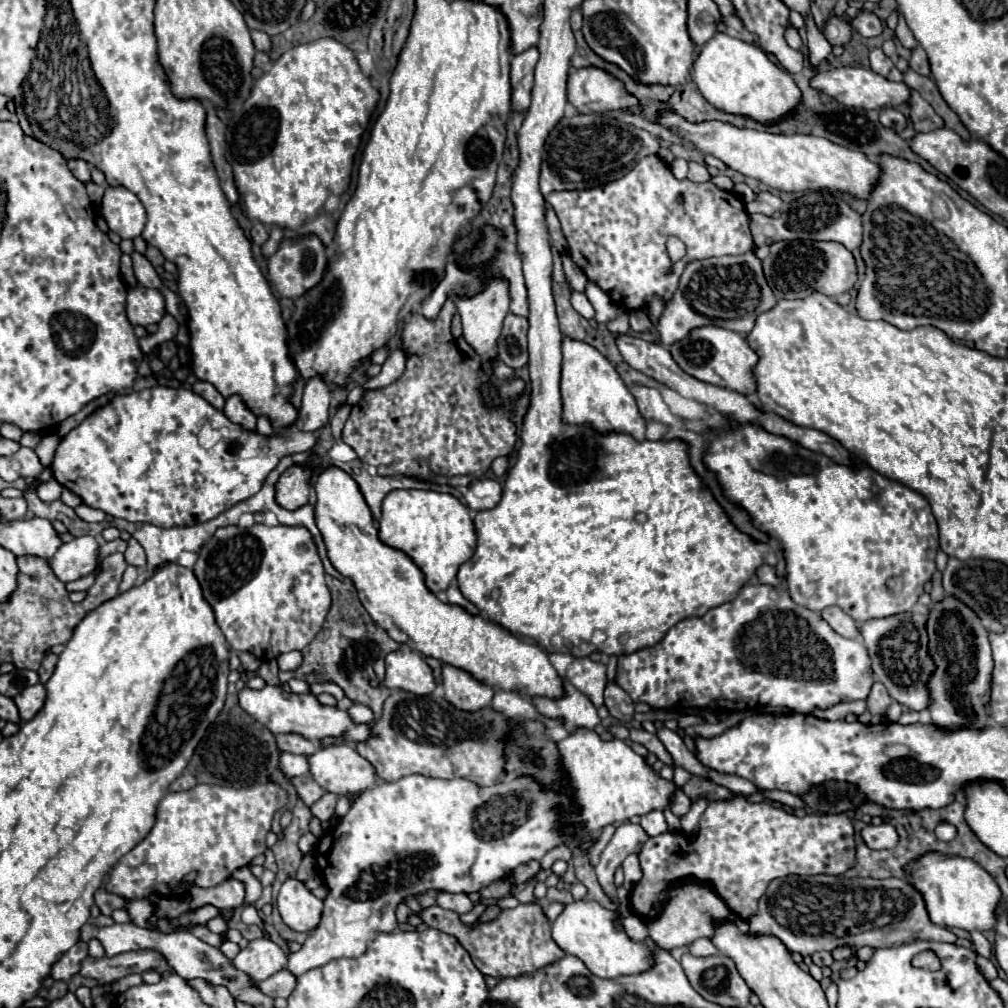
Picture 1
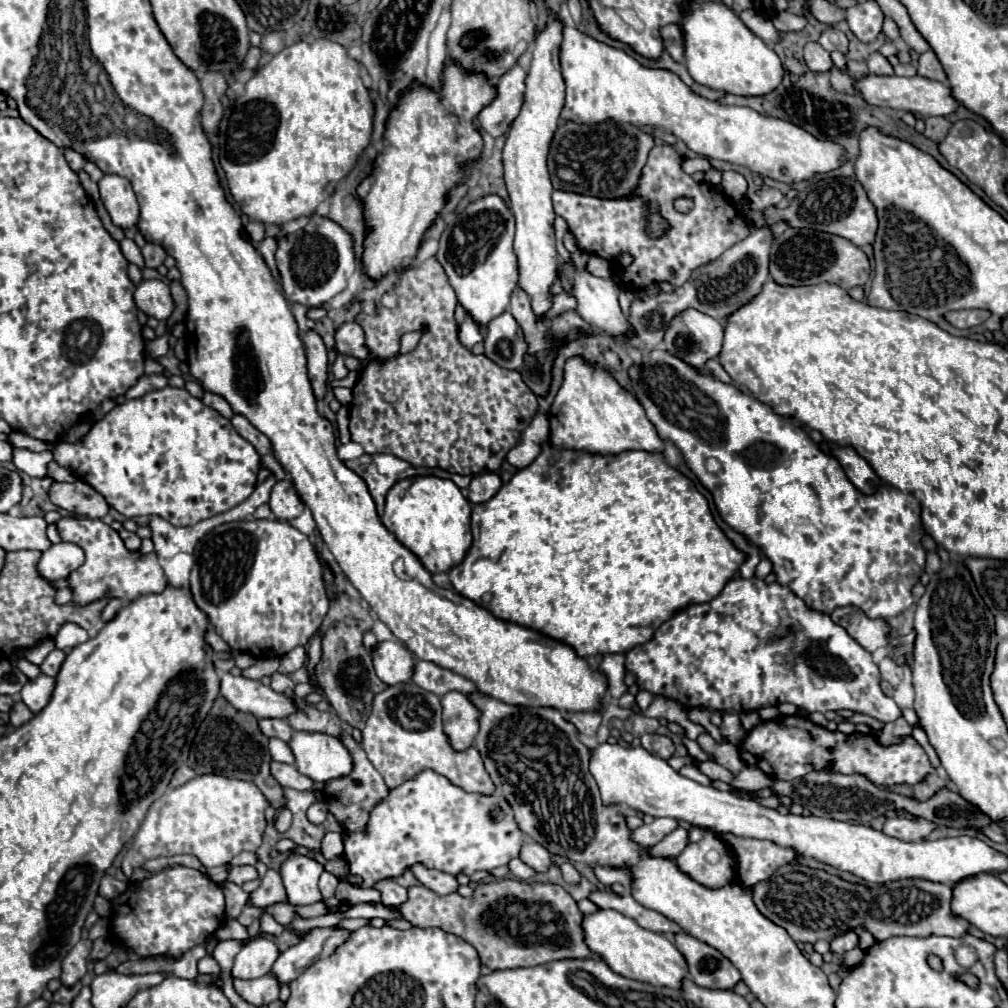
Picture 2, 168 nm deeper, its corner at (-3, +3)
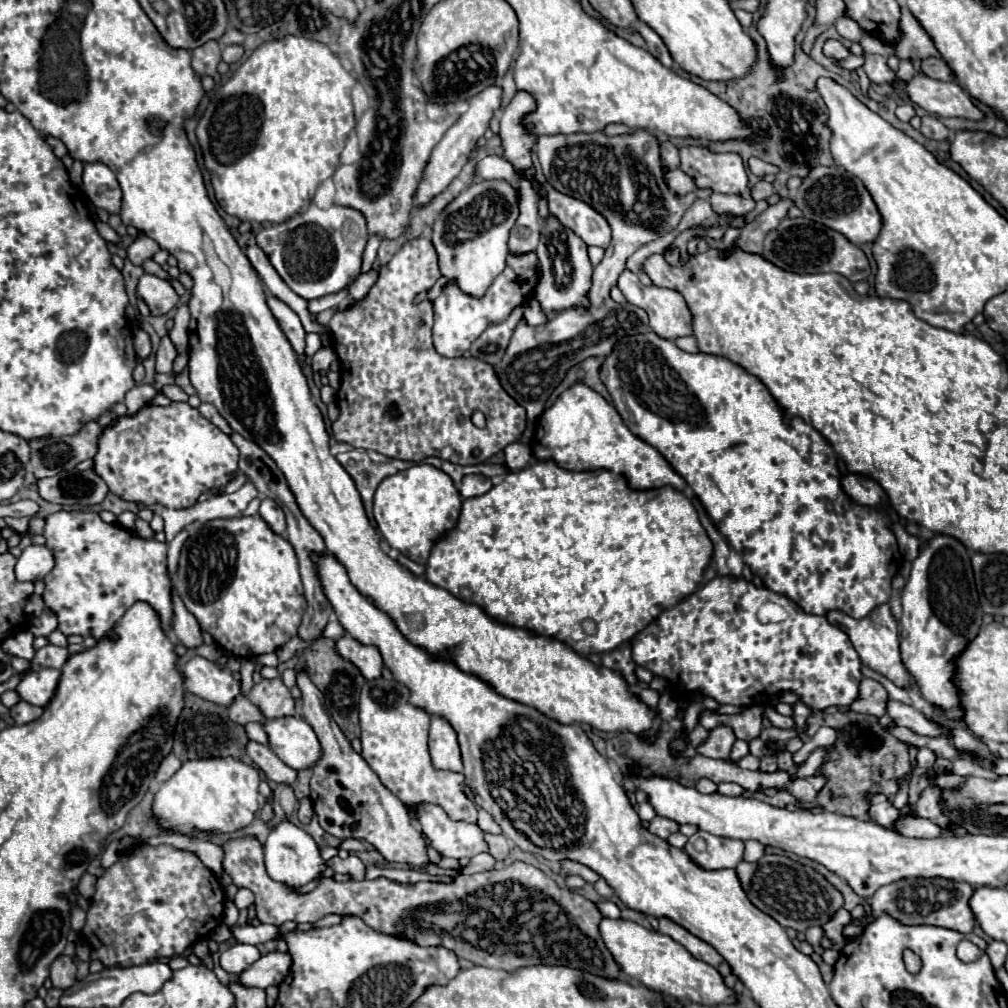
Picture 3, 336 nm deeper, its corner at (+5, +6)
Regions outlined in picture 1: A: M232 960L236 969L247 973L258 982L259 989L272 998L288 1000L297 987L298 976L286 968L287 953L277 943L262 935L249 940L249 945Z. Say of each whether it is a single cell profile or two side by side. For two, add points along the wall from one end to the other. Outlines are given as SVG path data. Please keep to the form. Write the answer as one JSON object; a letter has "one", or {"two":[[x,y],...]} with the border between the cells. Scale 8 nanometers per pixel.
{"A":{"two":[[286,968],[277,970],[258,982]]}}

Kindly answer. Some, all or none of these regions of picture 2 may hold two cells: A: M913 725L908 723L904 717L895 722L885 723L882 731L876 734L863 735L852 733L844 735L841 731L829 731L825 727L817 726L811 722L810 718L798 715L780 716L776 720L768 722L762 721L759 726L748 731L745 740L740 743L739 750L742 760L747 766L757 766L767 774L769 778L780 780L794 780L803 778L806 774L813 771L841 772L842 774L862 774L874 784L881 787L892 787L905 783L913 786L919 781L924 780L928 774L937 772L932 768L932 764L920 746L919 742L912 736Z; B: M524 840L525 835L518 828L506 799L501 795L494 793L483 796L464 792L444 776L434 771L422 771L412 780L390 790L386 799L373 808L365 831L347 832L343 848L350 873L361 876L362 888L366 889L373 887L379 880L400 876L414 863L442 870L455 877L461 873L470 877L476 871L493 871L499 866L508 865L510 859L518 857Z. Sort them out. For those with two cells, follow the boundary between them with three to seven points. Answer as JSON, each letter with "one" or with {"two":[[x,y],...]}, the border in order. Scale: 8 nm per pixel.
{"A":{"two":[[876,734],[876,740],[883,746],[899,743],[911,735]]},"B":"one"}

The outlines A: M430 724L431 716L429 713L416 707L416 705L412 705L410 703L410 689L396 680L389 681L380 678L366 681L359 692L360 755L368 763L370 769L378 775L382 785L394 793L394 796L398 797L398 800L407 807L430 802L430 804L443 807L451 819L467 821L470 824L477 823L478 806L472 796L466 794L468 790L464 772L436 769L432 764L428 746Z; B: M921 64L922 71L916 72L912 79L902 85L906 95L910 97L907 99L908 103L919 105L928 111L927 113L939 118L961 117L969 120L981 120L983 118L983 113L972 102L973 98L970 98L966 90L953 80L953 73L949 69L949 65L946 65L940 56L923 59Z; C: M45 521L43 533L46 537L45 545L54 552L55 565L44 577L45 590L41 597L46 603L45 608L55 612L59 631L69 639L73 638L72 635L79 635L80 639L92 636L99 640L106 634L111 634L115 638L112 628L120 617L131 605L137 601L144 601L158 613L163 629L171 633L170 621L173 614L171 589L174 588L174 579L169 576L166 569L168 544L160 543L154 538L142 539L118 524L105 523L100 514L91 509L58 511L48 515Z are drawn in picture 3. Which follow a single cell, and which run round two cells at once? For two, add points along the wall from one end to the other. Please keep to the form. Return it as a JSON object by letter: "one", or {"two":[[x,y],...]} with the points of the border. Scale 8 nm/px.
{"A":"one","B":{"two":[[921,72],[932,78],[952,80]]},"C":"one"}

